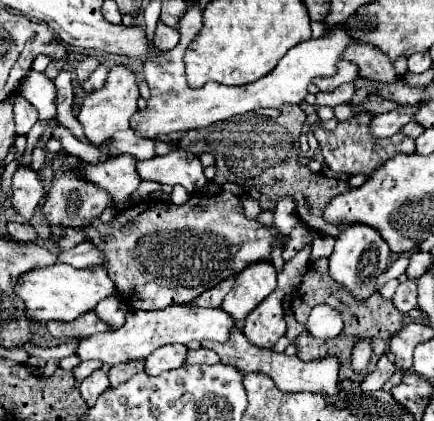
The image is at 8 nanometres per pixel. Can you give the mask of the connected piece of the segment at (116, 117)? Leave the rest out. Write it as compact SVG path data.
M112 65L106 85L100 91L88 93L82 101L78 121L84 127L84 135L94 145L100 145L102 141L110 139L116 131L130 129L130 119L138 111L138 99L140 99L140 89L136 81L136 71L130 65Z

